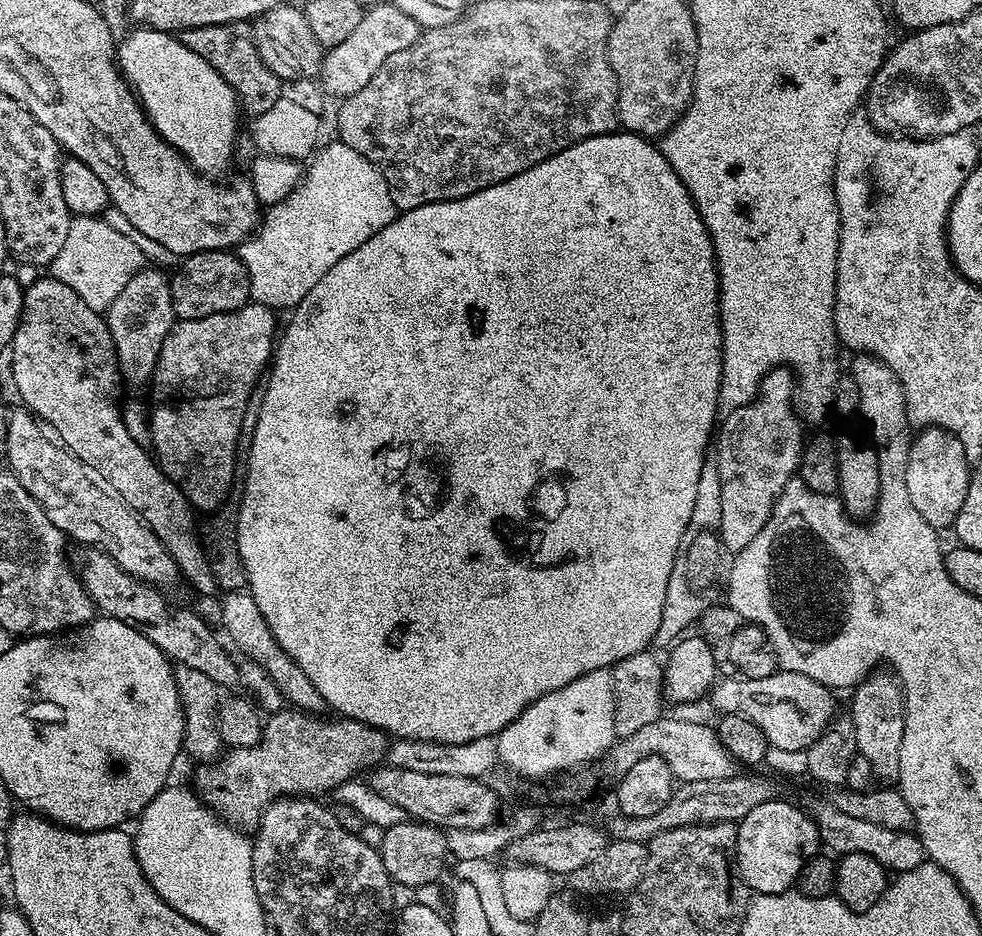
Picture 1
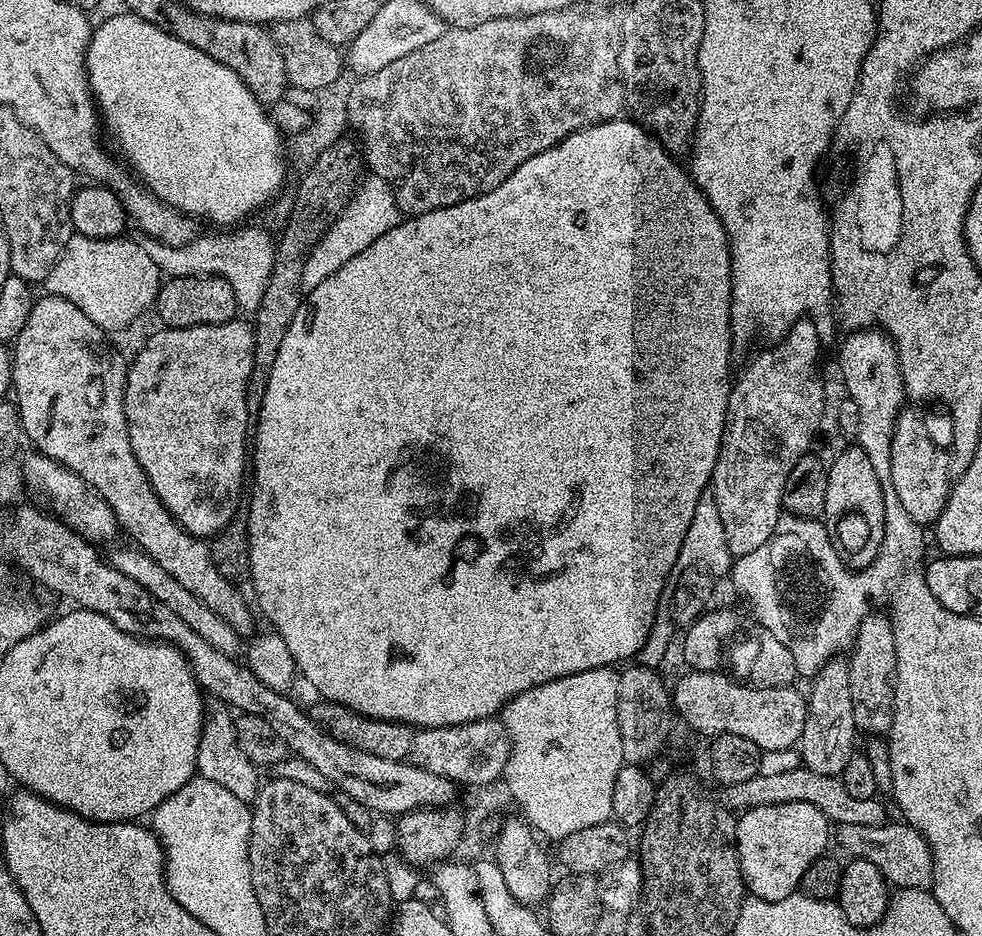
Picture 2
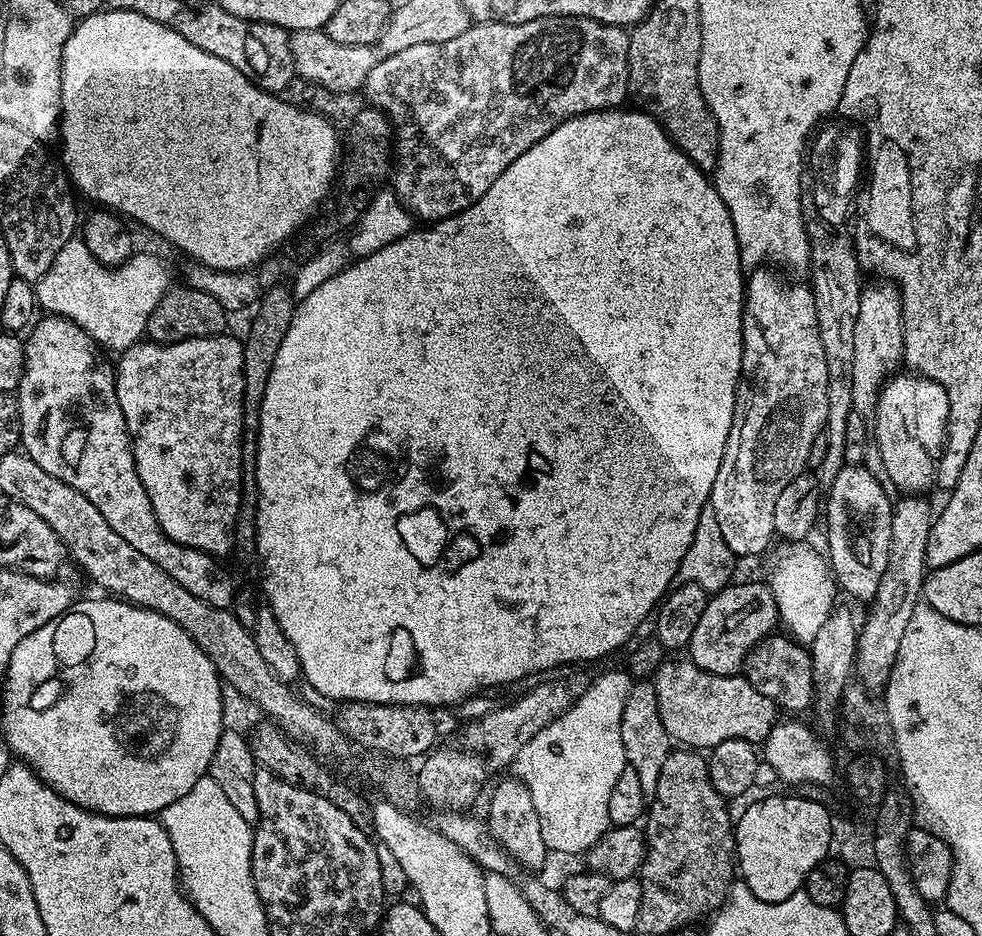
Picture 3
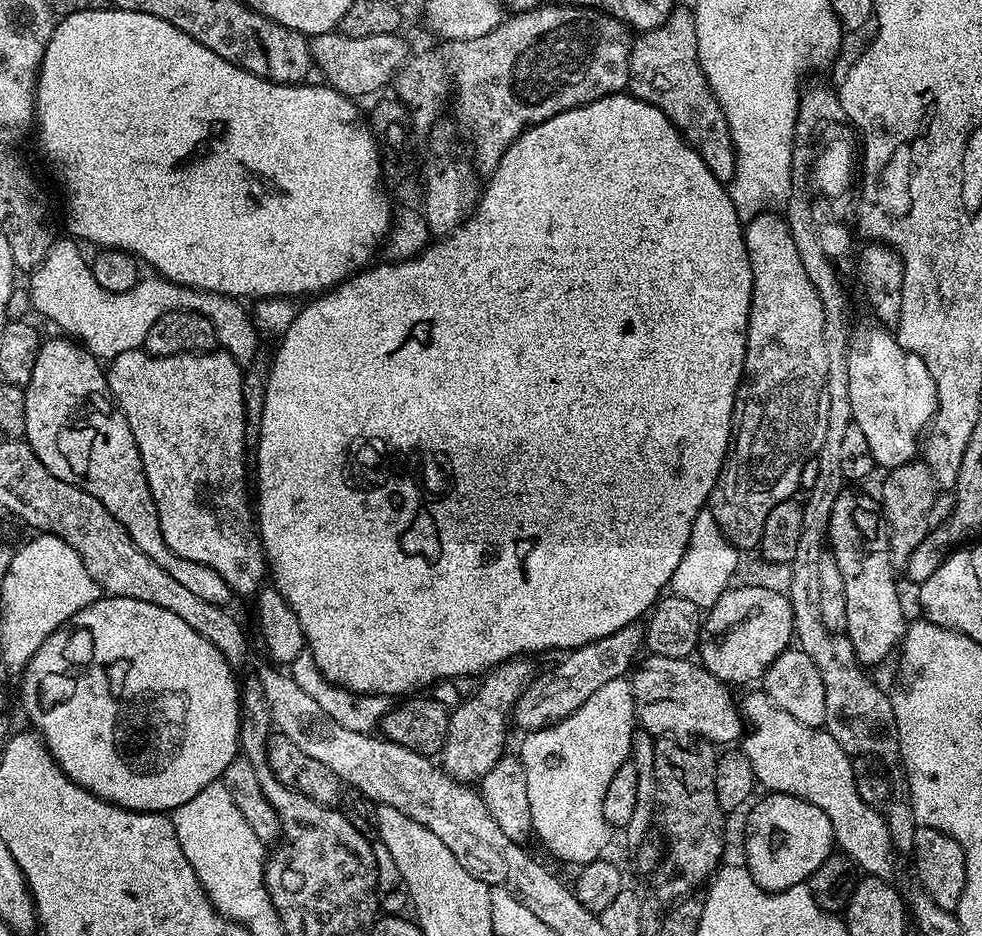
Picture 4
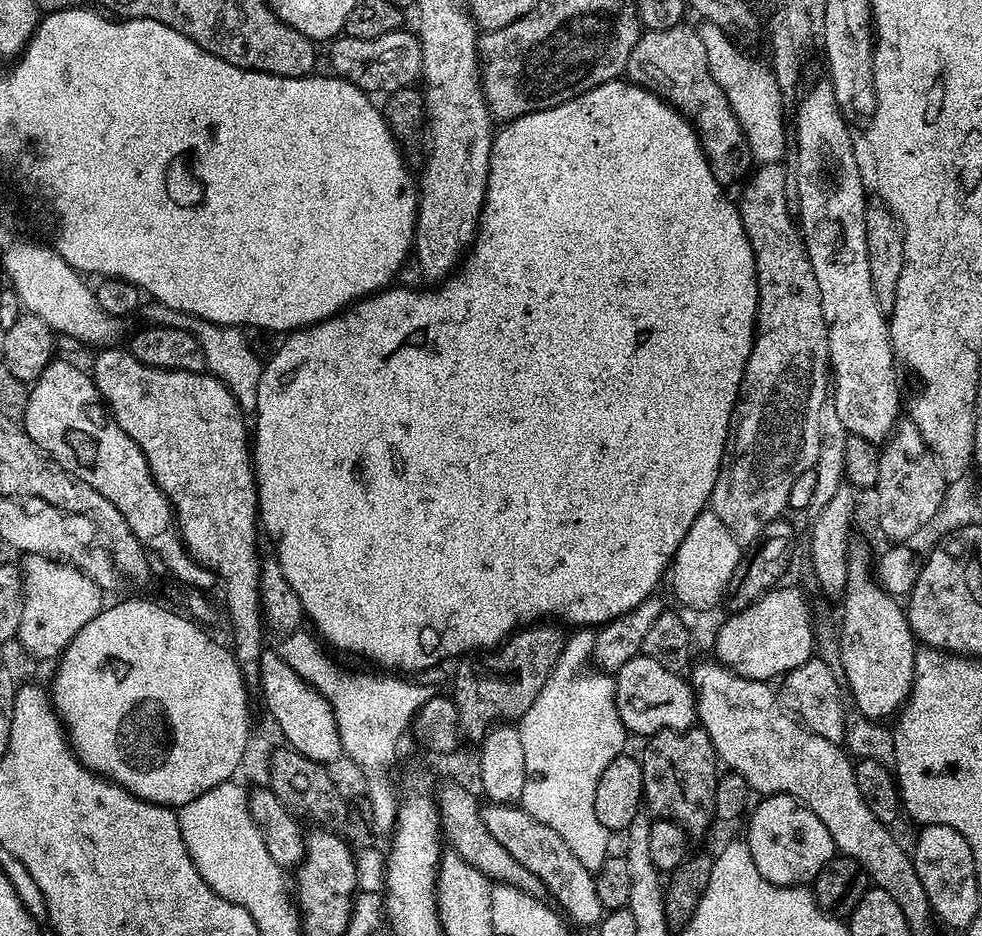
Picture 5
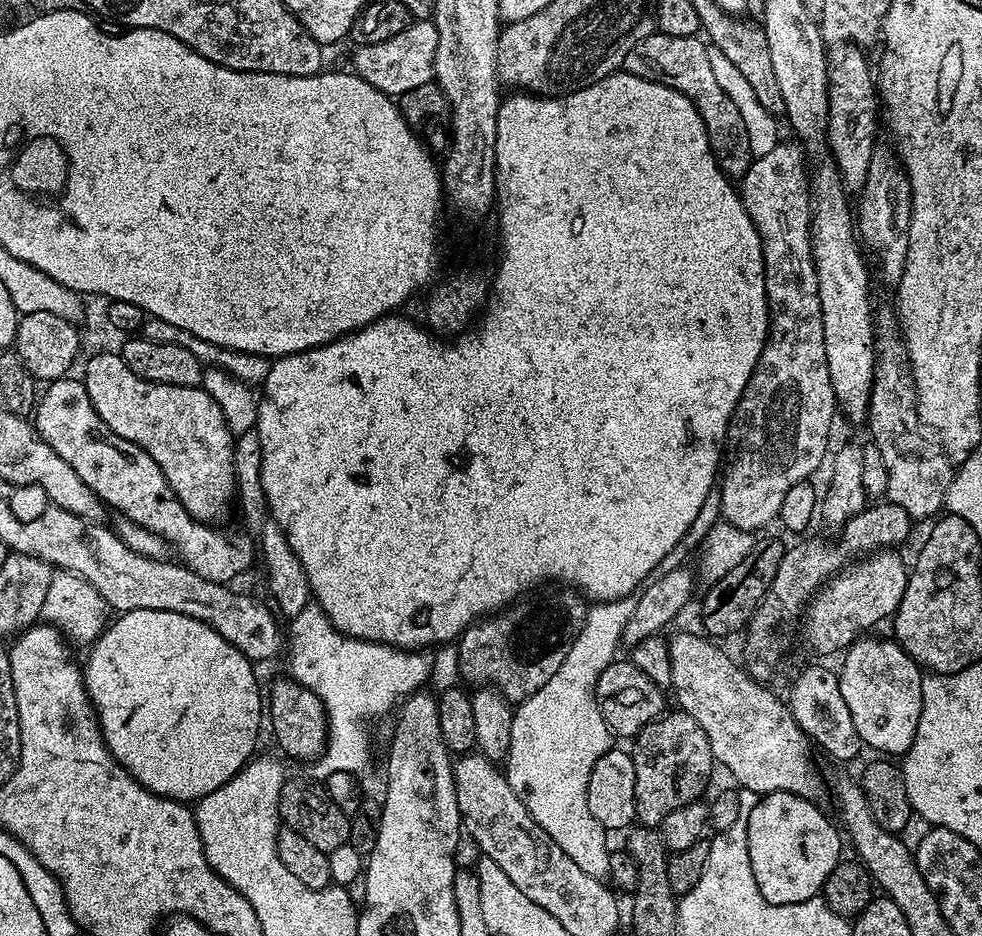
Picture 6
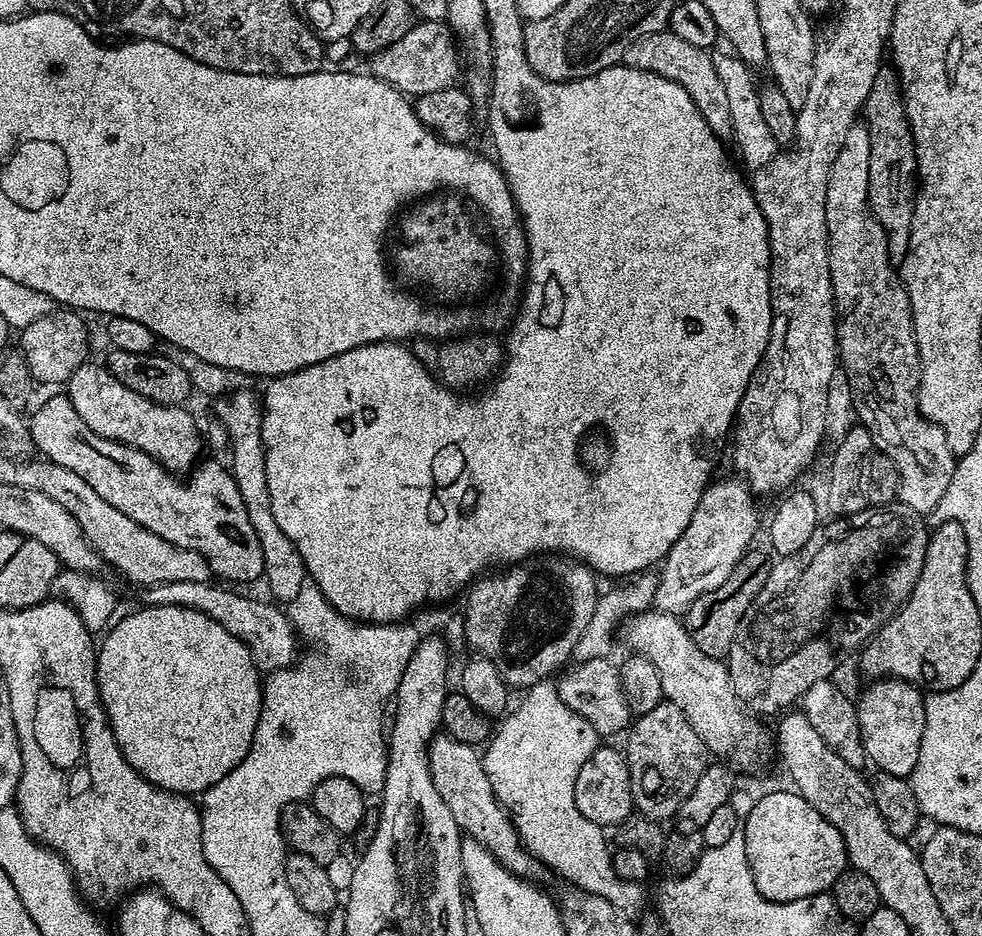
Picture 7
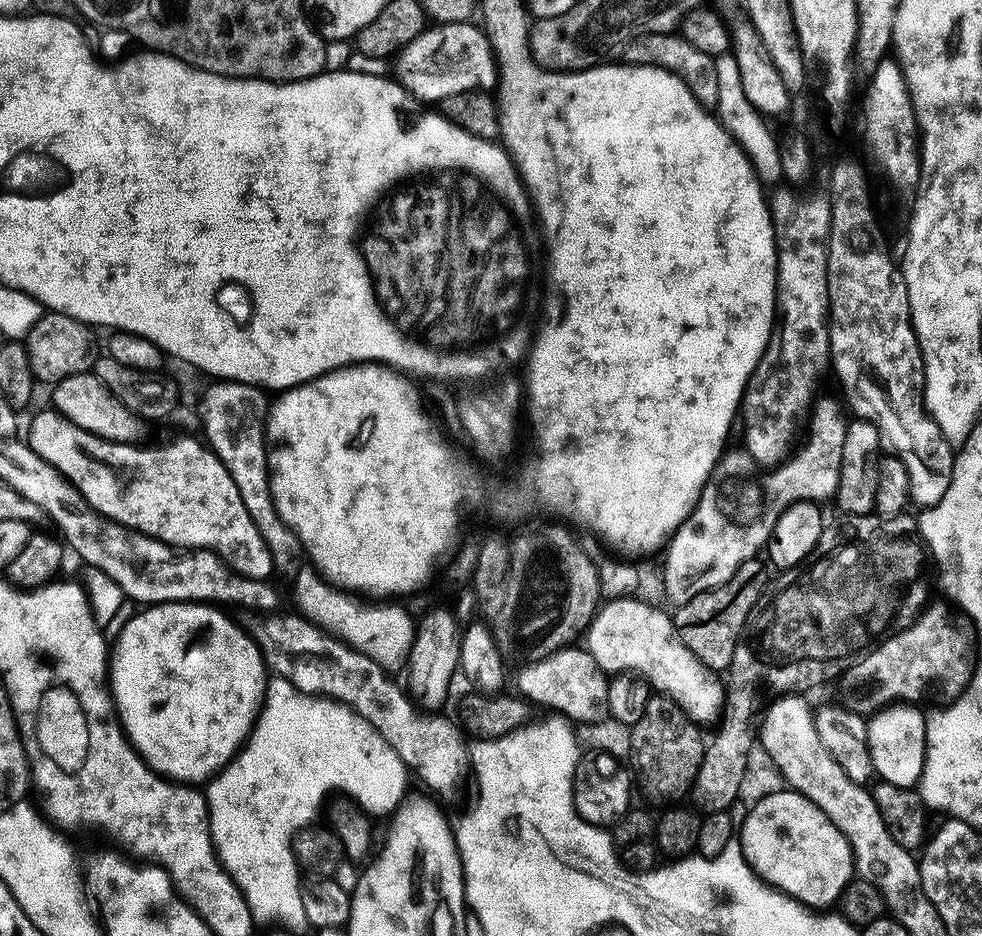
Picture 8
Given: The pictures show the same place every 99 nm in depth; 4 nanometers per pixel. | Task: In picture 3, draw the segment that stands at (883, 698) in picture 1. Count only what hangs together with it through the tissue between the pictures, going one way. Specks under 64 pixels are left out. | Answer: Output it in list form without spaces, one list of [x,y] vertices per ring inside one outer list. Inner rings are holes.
[[[908,494],[895,501],[886,570],[878,582],[876,595],[870,601],[872,609],[869,610],[864,624],[862,620],[858,628],[854,672],[858,680],[860,676],[859,683],[872,694],[883,693],[887,689],[888,679],[898,658],[898,646],[902,642],[902,634],[906,634],[906,626],[910,626],[912,612],[922,600],[926,575],[924,551],[926,538],[930,536],[934,519],[934,508],[932,512],[931,506],[924,499],[925,497],[920,494]]]

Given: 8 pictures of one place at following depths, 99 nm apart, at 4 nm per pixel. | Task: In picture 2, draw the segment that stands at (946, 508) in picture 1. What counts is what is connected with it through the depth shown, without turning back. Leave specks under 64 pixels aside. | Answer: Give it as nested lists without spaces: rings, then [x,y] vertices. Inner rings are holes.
[[[908,410],[901,411],[894,426],[894,438],[890,446],[890,478],[894,482],[894,491],[902,502],[906,514],[922,526],[935,525],[952,491],[954,477],[948,469],[950,456],[936,445],[934,437],[928,433],[924,420]]]

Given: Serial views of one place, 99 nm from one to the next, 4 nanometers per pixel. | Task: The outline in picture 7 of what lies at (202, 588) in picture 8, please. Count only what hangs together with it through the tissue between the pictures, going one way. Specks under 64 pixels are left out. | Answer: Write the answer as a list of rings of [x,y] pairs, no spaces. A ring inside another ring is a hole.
[[[39,461],[41,467],[41,481],[39,490],[54,502],[58,502],[84,527],[92,545],[100,553],[101,557],[108,559],[124,575],[129,576],[136,584],[151,586],[153,584],[165,584],[171,580],[193,580],[202,582],[208,580],[210,573],[208,563],[197,552],[185,552],[176,544],[166,542],[166,538],[158,538],[158,534],[150,534],[146,526],[138,526],[134,518],[126,518],[122,510],[114,510],[106,498],[98,498],[94,490],[87,482],[78,478],[74,470],[66,470],[57,464]]]

